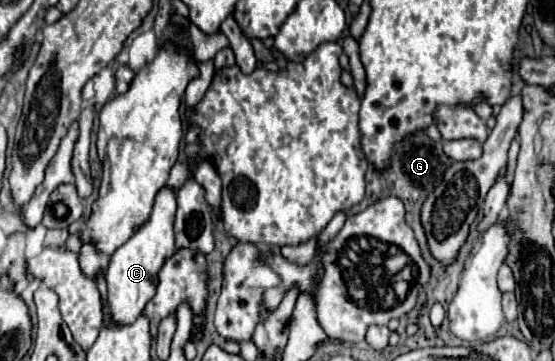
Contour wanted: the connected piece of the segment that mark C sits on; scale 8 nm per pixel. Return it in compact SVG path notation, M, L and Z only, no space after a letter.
M163 187L157 197L149 219L135 231L135 235L123 243L109 261L107 269L107 311L115 325L131 325L153 299L157 291L157 271L161 271L167 257L175 253L173 219L175 219L175 193Z

